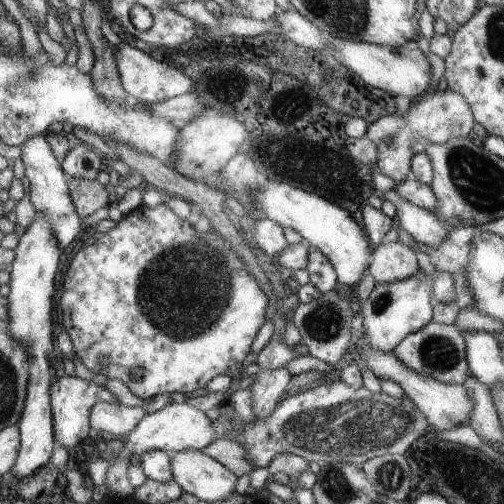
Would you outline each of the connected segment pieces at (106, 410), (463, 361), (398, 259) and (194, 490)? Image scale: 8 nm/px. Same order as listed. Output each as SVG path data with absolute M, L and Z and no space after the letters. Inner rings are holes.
M118 402L99 403L93 406L91 424L94 431L99 430L106 437L111 435L126 437L148 414L143 405L128 407Z
M430 322L425 328L410 334L394 351L397 358L413 372L433 377L447 384L464 385L472 375L467 358L467 344L460 328L453 325Z
M401 240L374 246L373 262L369 265L368 273L376 284L393 284L407 278L415 278L421 272L417 249L409 248Z
M171 451L173 476L183 492L205 502L223 502L237 494L237 480L221 462L198 451Z

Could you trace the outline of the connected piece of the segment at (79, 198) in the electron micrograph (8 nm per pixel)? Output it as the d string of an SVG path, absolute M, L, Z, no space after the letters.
M70 178L69 190L81 218L87 218L112 204L111 190L97 180Z

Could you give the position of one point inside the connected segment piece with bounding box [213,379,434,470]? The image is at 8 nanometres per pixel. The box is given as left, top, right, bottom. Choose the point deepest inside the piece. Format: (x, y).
(334, 423)

